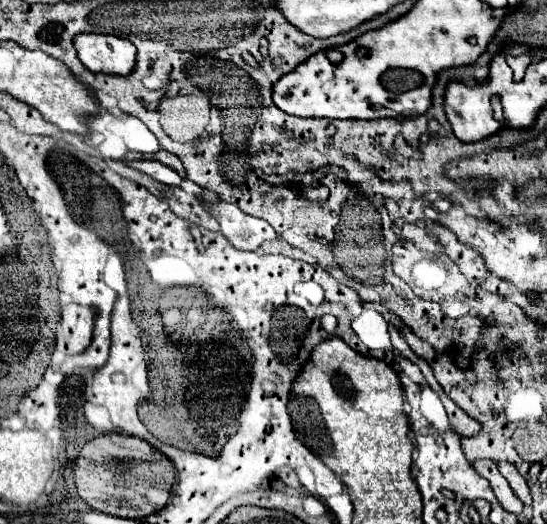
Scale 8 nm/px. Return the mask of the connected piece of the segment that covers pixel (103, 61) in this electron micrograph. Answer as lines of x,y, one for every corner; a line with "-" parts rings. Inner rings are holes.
82,33
74,39
78,59
92,73
130,75
136,67
136,47
114,35

